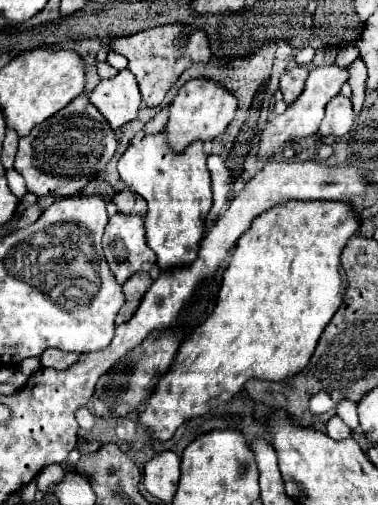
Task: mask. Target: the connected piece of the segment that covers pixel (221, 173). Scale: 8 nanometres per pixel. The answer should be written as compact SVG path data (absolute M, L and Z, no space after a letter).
M210 155L206 165L208 165L210 177L212 177L212 195L214 195L214 205L210 209L208 221L214 221L214 219L218 219L220 211L224 211L224 207L228 205L228 201L234 193L234 175L226 169L222 157L218 157L218 155Z

